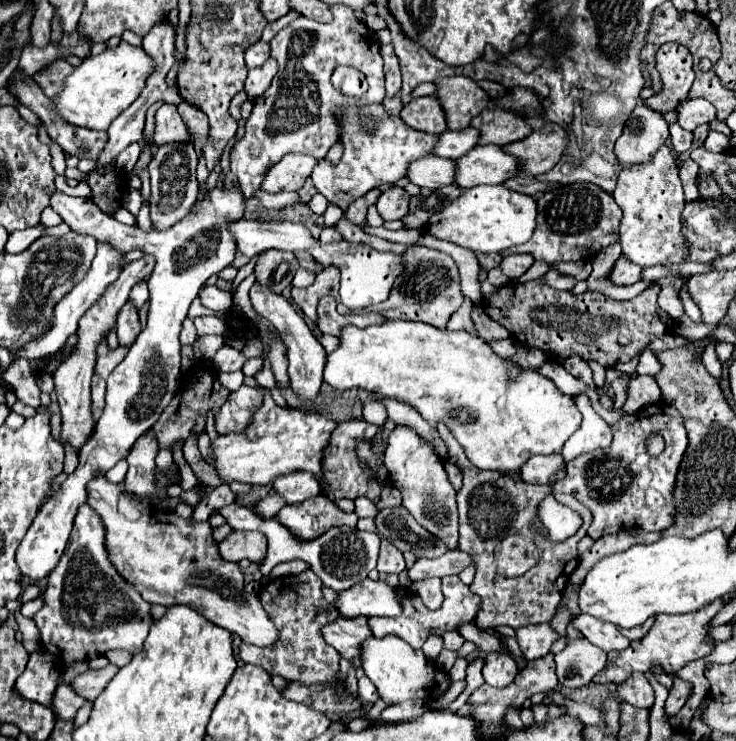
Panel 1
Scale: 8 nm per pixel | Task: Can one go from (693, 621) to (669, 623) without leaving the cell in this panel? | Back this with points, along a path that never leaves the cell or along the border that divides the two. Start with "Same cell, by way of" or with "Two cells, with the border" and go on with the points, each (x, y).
Same cell, by way of (681, 621)

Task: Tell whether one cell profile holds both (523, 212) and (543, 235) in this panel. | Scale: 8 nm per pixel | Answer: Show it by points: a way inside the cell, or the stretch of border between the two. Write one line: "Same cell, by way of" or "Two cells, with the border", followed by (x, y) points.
Two cells, with the border (500, 254), (504, 250), (512, 249), (514, 246), (524, 244), (524, 242), (527, 242), (532, 237), (532, 234), (536, 229), (536, 200)

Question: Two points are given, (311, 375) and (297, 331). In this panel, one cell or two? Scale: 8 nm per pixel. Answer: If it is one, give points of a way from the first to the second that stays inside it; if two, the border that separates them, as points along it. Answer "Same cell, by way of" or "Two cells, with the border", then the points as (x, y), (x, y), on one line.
Same cell, by way of (309, 368)

